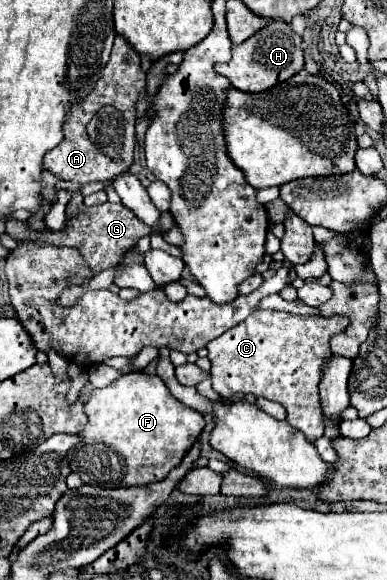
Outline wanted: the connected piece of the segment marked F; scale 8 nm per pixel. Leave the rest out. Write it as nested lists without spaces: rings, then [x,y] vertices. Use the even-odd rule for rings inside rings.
[[[126,373],[114,385],[108,385],[104,389],[94,389],[84,409],[88,415],[88,425],[82,431],[82,441],[68,453],[68,463],[72,471],[82,477],[84,483],[96,487],[98,485],[140,487],[154,481],[162,481],[176,465],[182,463],[186,451],[198,441],[206,425],[202,413],[176,401],[158,375],[146,375],[146,373]]]

